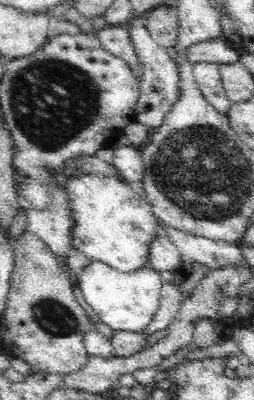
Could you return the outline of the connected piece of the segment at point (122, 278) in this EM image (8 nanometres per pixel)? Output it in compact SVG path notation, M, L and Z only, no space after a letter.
M91 262L77 275L79 288L88 305L92 307L99 319L113 332L140 333L150 325L159 308L163 281L151 267L133 274L122 274L104 263Z

